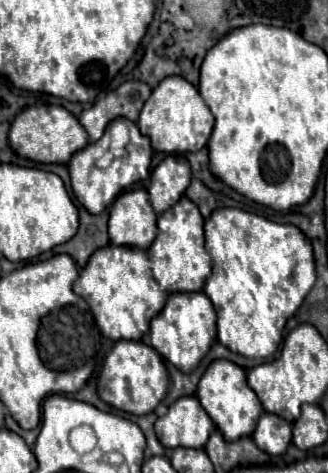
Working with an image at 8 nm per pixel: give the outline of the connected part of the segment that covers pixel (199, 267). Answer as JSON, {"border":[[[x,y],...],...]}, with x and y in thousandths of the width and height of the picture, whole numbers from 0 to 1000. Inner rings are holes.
{"border":[[[561,412],[530,438],[482,459],[482,484],[488,497],[451,526],[463,552],[463,581],[482,603],[494,603],[494,611],[512,619],[616,615],[628,590],[640,586],[646,552],[622,526],[622,463],[604,438]]]}

